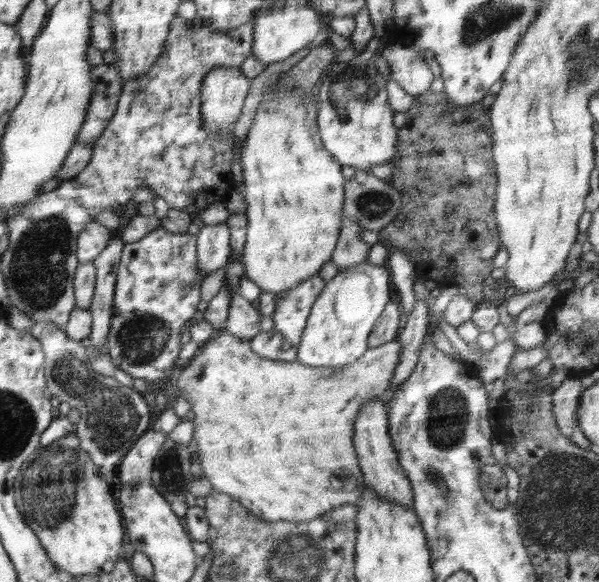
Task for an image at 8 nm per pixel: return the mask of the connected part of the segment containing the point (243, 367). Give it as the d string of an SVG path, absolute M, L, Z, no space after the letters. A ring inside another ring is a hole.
M222 330L215 338L208 340L207 343L202 345L199 355L196 355L194 359L190 360L188 365L184 365L181 368L181 376L175 386L177 396L183 397L191 405L190 419L194 423L192 437L197 441L197 453L194 456L199 459L199 466L201 471L203 471L201 476L209 480L215 491L219 493L225 492L257 517L269 521L310 522L321 515L326 515L327 510L331 510L331 508L357 502L357 498L361 497L361 492L363 492L364 479L353 448L355 418L357 418L357 412L361 408L361 402L367 402L371 398L386 394L387 387L389 387L389 383L393 379L393 373L395 373L399 361L401 361L401 342L395 339L389 341L389 343L368 348L357 361L353 361L353 363L349 363L349 365L345 365L345 367L341 367L337 371L331 369L331 367L307 367L307 365L301 365L296 359L292 362L286 362L262 358L250 348L249 339L234 336ZM283 441L285 441L287 447L301 447L303 445L303 447L315 449L315 451L281 449Z

